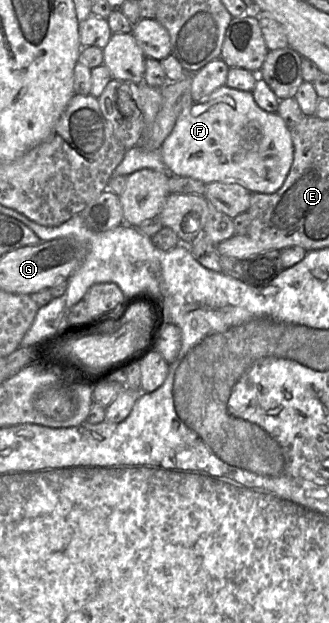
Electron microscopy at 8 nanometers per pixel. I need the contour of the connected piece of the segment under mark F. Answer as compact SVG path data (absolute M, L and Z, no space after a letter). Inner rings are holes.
M226 84L206 98L193 102L181 112L160 152L171 175L190 177L204 184L235 181L251 193L265 194L274 193L282 186L293 161L291 133L284 120L277 113L261 109L252 92L233 89Z

